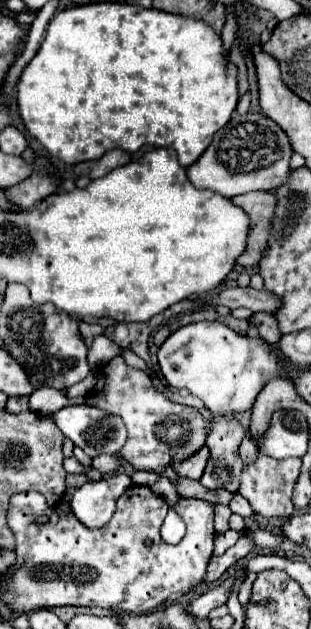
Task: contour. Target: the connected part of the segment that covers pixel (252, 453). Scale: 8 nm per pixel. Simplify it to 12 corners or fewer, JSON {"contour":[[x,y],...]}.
{"contour":[[250,436],[240,444],[240,458],[244,464],[252,462],[258,454]]}

